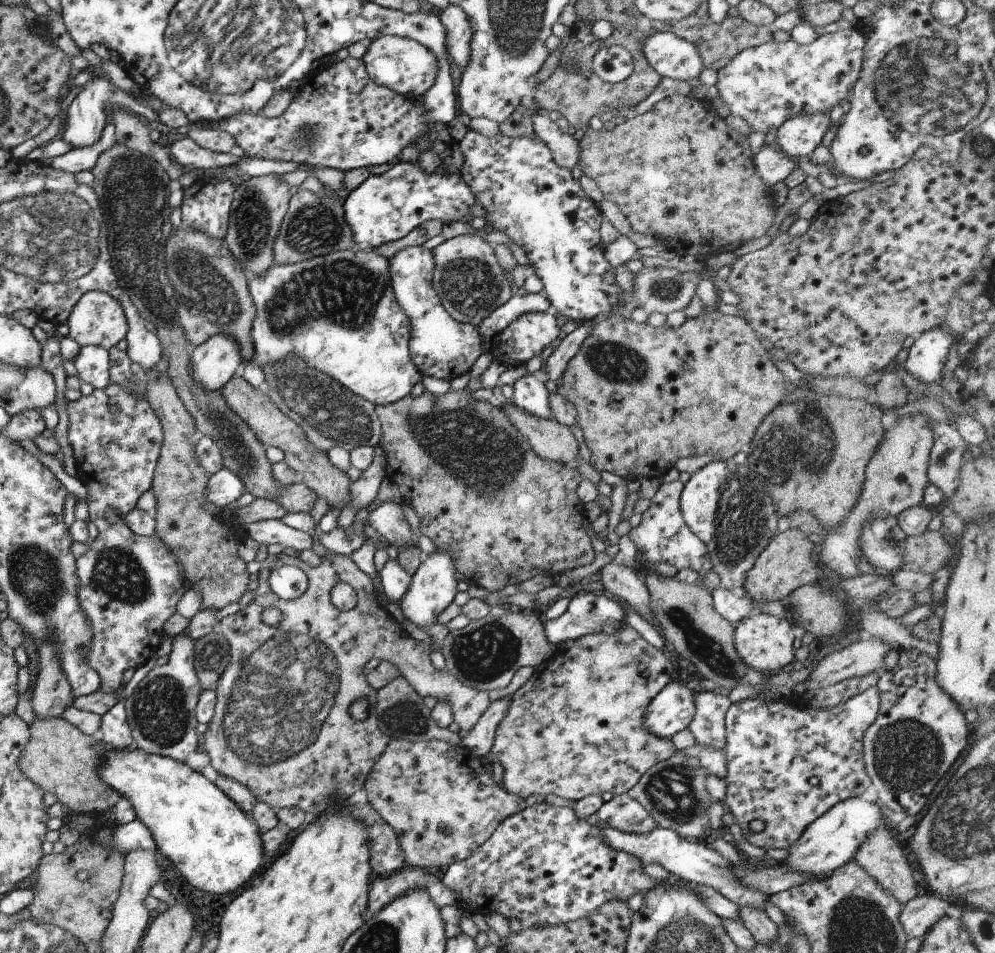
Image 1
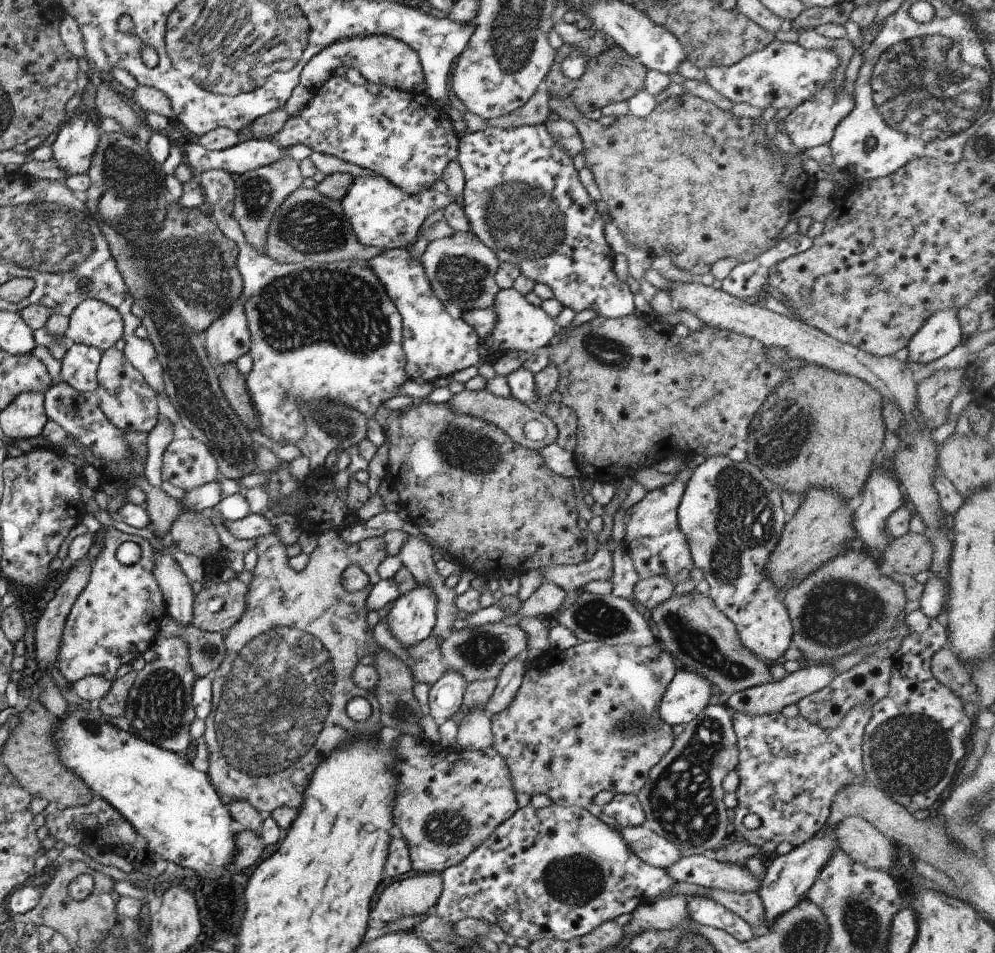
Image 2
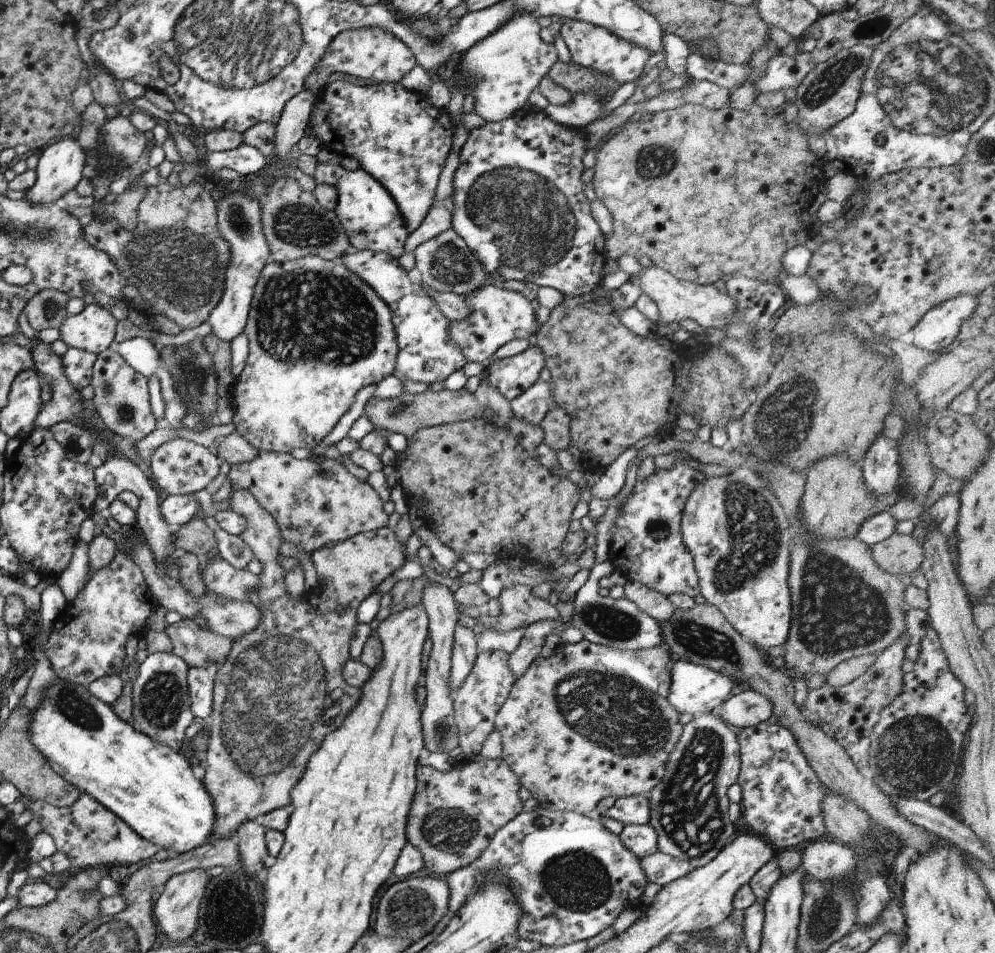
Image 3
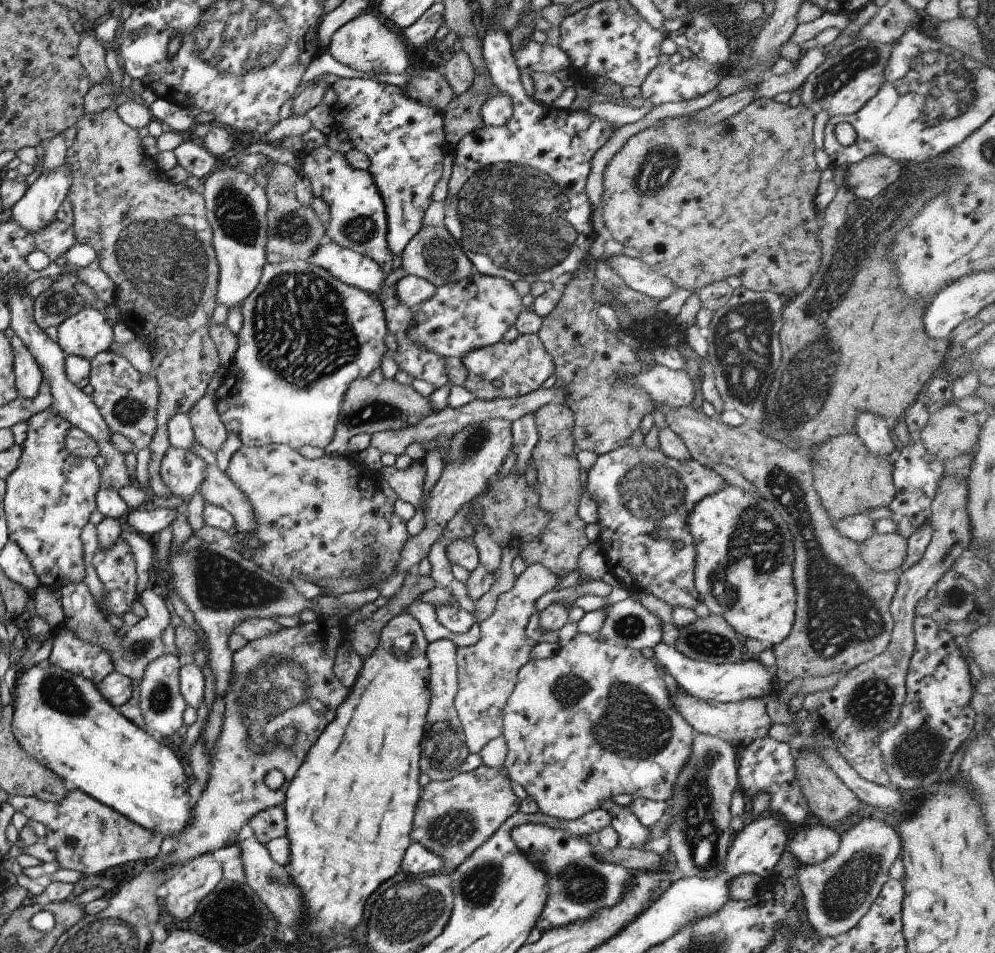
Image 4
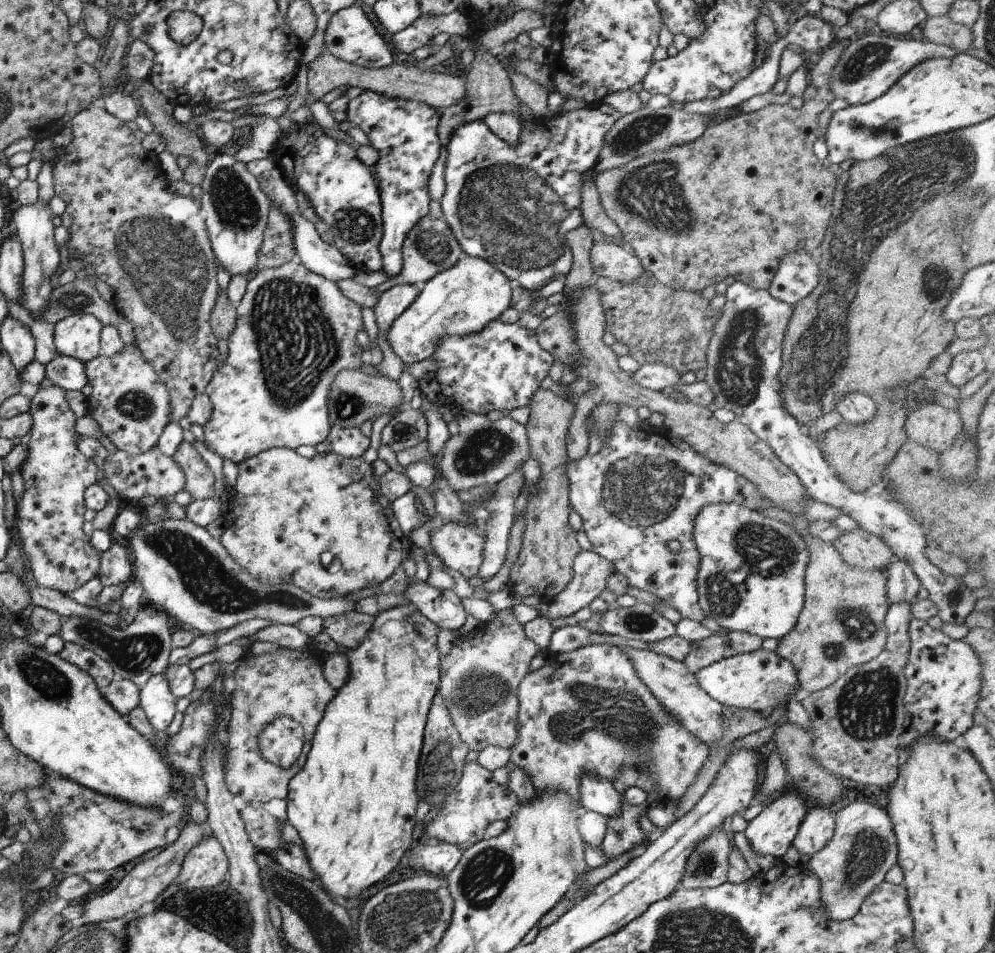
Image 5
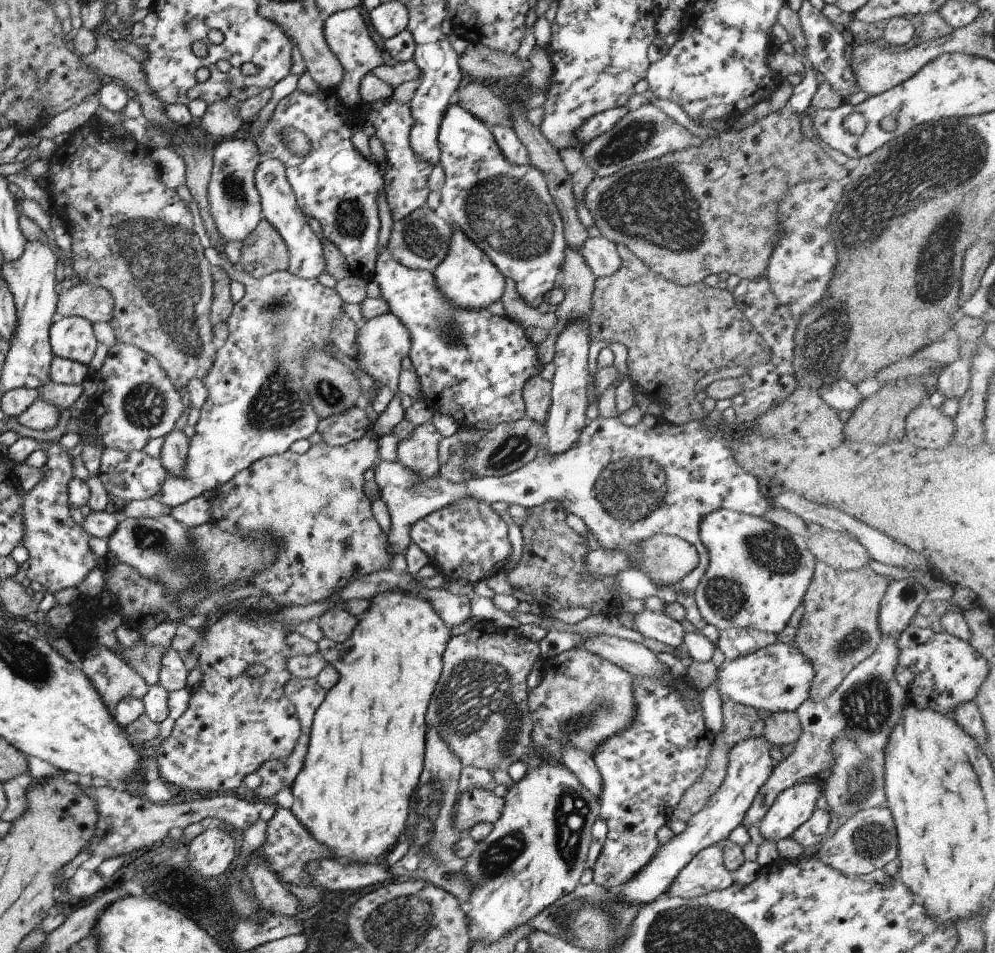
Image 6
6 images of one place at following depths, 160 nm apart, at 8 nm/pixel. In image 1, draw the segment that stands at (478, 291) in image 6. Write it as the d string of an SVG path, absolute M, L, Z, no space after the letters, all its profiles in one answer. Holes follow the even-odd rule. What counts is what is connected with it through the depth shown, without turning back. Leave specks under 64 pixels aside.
M552 311L525 313L499 331L499 344L515 352L515 366L523 365L559 337L560 329Z

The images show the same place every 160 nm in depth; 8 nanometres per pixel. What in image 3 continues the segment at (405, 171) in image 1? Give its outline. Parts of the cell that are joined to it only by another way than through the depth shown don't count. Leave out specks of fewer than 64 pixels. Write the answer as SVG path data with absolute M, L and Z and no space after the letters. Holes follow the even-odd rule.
M317 163L313 178L316 184L329 184L337 190L337 204L334 212L353 248L357 251L383 252L395 260L405 253L403 244L409 234L405 232L403 216L397 210L397 204L393 202L389 192L377 180L374 180L373 176L359 168L345 170L339 164L328 166Z

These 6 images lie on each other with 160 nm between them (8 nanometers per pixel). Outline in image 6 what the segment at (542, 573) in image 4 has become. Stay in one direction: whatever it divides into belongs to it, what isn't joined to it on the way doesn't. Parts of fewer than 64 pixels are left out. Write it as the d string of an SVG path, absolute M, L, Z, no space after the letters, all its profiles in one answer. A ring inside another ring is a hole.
M489 621L484 627L477 627L474 630L467 631L464 634L457 636L450 635L447 639L443 654L442 654L442 669L435 684L435 690L431 694L431 700L429 700L429 706L427 706L427 712L425 712L425 724L433 724L438 734L442 737L442 740L450 748L450 752L459 759L459 762L463 767L475 767L478 769L485 769L491 772L491 768L495 767L497 770L503 770L508 768L513 762L521 761L522 757L527 755L532 748L532 740L530 739L532 720L530 719L527 695L528 690L525 687L525 679L529 672L531 672L531 666L537 661L539 654L538 643L530 641L521 635L516 629L502 629L498 627L493 621Z

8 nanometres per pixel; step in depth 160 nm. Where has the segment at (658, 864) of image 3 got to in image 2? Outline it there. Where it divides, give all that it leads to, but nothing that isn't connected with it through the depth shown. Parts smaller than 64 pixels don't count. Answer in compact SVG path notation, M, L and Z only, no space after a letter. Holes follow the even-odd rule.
M710 854L681 857L664 871L676 882L738 893L757 892L761 882L744 866L717 862Z

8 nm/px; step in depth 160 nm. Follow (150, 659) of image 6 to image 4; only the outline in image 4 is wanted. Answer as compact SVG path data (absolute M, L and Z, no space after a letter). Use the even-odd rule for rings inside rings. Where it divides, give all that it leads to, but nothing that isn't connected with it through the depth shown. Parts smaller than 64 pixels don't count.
M82 582L69 583L58 589L58 601L64 616L64 628L71 631L79 640L101 647L109 655L114 670L119 674L130 678L136 684L141 680L145 667L163 655L164 645L161 642L161 634L165 628L168 628L165 596L151 584L138 594L138 601L144 608L145 616L139 619L135 625L130 626L123 638L104 618L85 584Z

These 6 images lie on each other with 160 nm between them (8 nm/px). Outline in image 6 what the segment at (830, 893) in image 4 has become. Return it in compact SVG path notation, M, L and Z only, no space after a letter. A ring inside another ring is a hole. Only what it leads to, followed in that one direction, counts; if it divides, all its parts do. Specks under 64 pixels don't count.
M887 806L863 809L841 822L833 836L826 837L820 846L819 861L832 866L847 877L869 874L883 868L897 856L897 839L894 820Z

